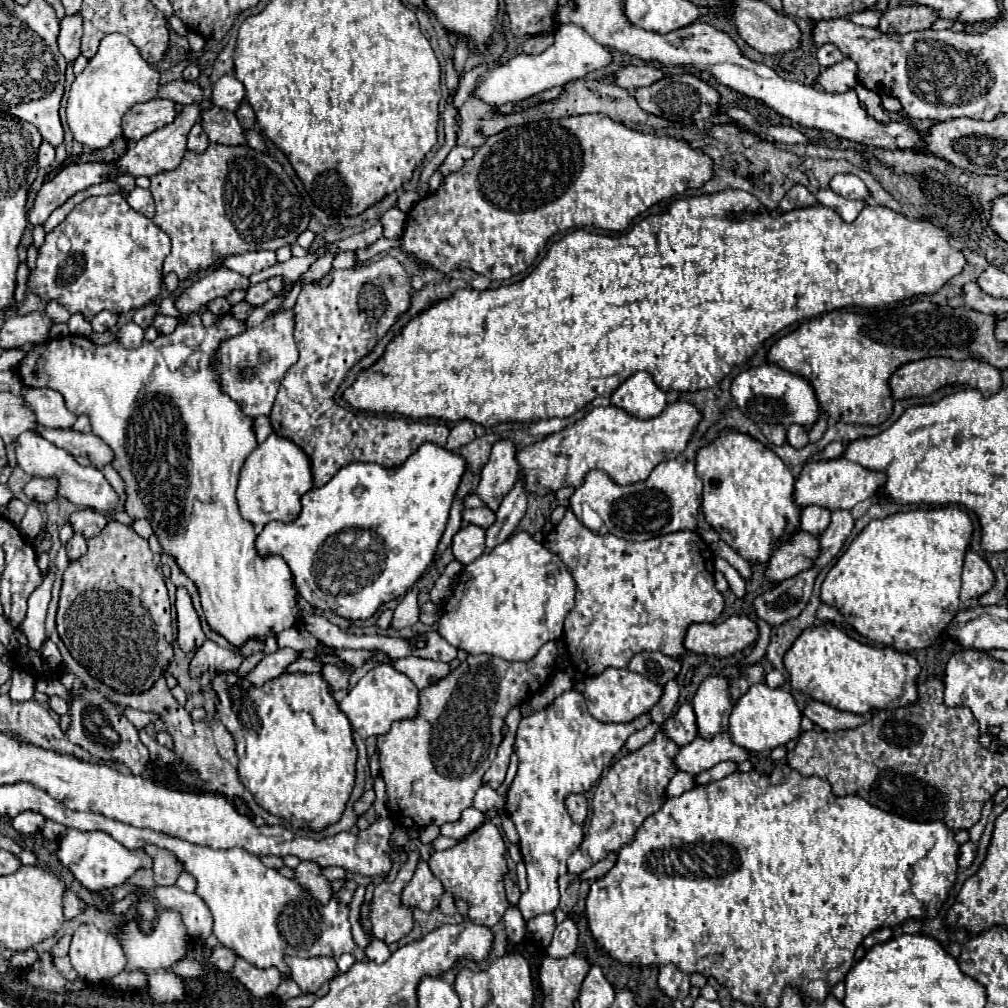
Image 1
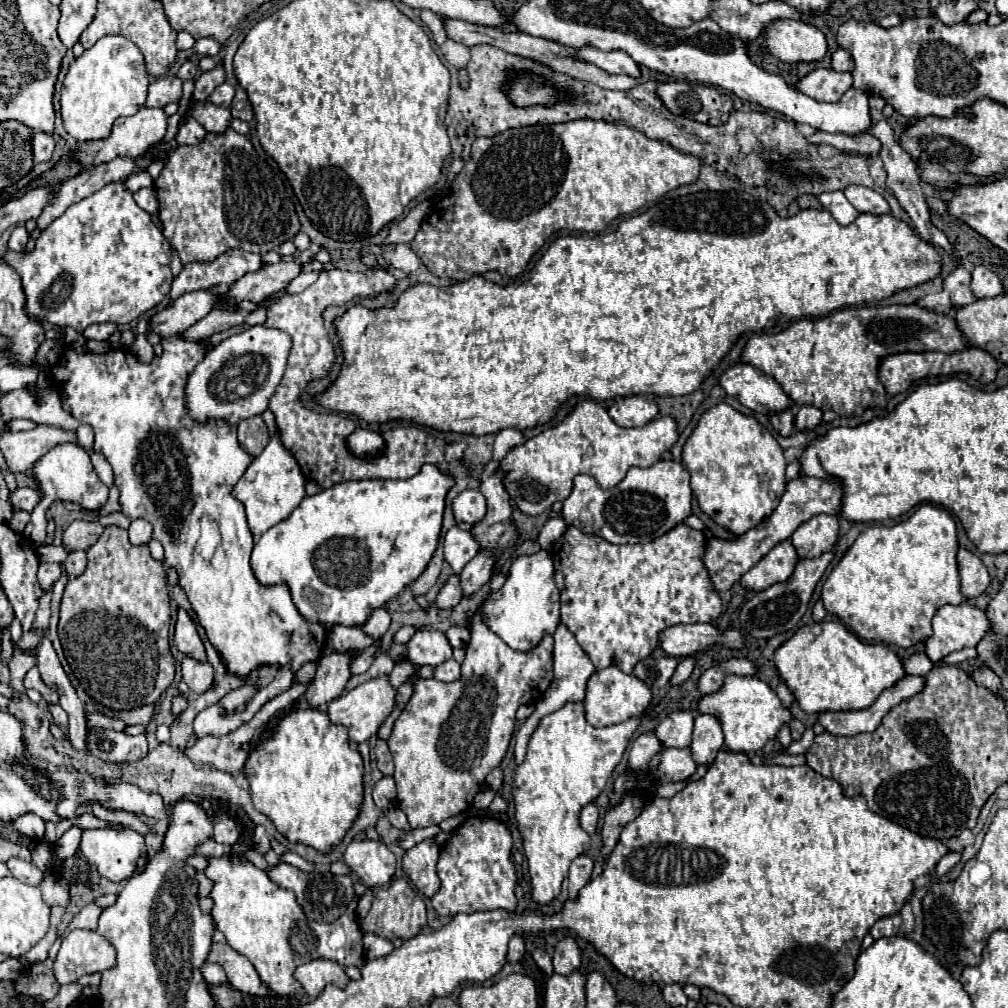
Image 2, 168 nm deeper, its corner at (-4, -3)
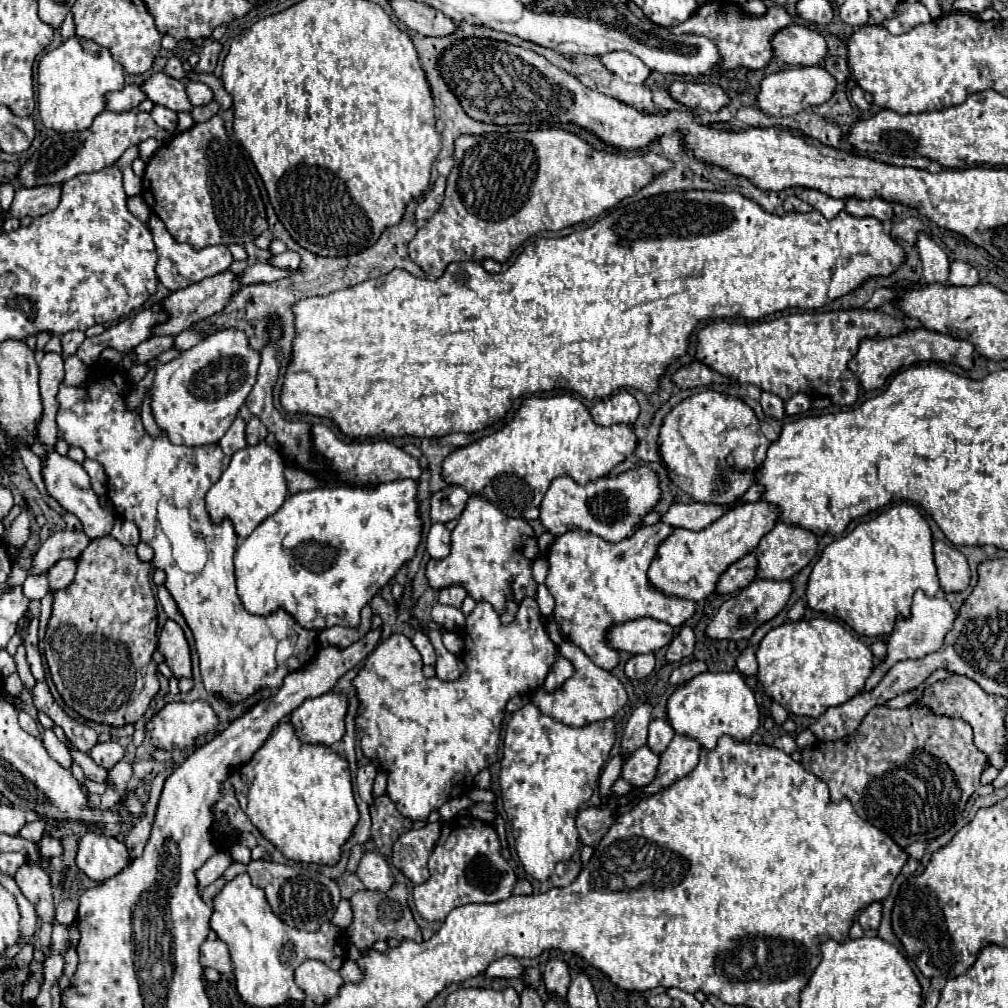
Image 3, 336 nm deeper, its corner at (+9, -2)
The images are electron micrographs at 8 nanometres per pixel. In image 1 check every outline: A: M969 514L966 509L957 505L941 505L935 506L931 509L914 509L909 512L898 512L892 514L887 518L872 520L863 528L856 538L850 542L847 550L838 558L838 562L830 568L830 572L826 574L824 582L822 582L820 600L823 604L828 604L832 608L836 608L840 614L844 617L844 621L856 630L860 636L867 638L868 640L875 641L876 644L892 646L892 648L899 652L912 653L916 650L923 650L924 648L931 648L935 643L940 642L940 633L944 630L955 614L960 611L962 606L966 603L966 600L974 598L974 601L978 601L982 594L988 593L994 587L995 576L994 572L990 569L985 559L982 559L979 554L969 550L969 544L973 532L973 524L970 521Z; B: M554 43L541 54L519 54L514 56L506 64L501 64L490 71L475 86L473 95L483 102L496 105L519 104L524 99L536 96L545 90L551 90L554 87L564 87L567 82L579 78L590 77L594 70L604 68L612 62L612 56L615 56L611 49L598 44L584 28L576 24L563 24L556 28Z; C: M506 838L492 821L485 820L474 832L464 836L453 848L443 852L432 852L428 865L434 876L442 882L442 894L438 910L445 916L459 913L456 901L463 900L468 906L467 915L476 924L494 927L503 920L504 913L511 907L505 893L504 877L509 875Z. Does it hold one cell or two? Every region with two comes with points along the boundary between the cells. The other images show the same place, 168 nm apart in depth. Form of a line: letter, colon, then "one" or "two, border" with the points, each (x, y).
A: two, border (968, 548), (963, 556), (960, 575), (959, 599), (963, 604)
B: one
C: one

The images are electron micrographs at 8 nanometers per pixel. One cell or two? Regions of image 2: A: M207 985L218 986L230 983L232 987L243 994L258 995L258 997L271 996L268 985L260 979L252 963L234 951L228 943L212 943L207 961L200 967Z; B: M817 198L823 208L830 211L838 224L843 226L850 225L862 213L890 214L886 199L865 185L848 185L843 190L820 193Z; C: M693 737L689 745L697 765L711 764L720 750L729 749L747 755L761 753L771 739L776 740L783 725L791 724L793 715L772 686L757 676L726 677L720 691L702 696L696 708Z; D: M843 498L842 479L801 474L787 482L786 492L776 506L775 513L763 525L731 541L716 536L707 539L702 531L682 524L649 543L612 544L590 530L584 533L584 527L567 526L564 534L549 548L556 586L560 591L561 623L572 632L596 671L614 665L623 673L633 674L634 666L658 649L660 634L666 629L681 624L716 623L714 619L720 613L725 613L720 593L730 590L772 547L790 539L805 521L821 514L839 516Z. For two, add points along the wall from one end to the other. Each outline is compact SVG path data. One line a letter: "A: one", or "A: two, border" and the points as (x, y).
A: two, border (207, 961), (217, 962), (225, 970), (227, 982)
B: two, border (843, 190), (845, 198), (860, 213)
C: two, border (696, 712), (710, 712), (719, 719), (723, 732), (724, 748)
D: two, border (708, 539), (705, 543), (703, 565), (711, 578), (715, 590), (719, 594)

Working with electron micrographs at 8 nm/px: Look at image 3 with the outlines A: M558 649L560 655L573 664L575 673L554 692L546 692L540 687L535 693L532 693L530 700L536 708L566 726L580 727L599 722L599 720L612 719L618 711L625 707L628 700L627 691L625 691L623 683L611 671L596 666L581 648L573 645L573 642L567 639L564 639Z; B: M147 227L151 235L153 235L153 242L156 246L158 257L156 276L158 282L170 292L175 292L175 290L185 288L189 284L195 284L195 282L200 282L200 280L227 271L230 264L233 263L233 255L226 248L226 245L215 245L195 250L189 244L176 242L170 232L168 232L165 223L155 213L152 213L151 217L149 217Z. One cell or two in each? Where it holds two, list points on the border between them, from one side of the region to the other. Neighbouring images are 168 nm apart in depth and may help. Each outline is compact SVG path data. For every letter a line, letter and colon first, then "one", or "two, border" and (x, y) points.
A: one
B: one

